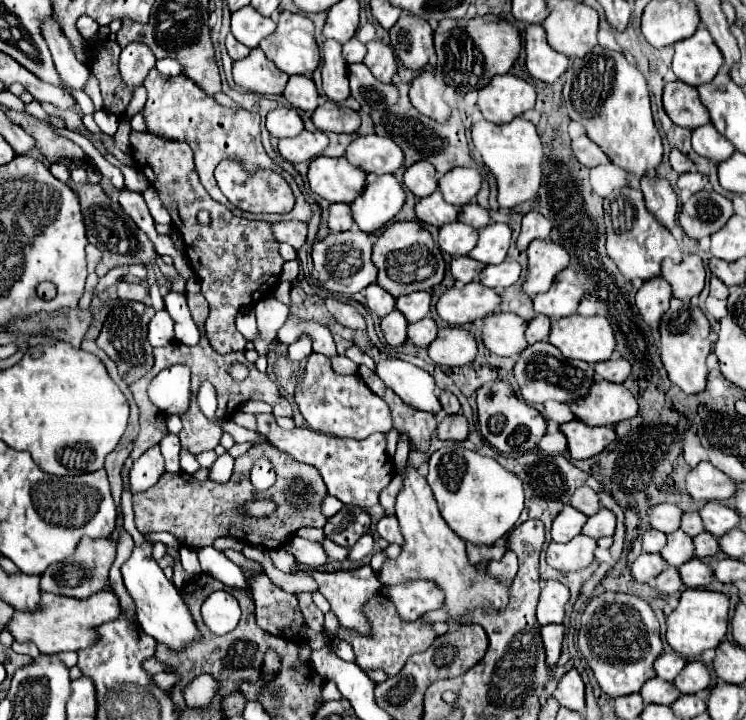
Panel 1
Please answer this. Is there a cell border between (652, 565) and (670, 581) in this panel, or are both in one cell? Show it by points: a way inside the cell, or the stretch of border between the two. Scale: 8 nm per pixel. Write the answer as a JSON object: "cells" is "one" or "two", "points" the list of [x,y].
{"cells":"two","points":[[650,585],[650,582],[653,582],[654,578],[657,578],[658,574],[661,574],[665,569],[667,569],[668,566]]}

